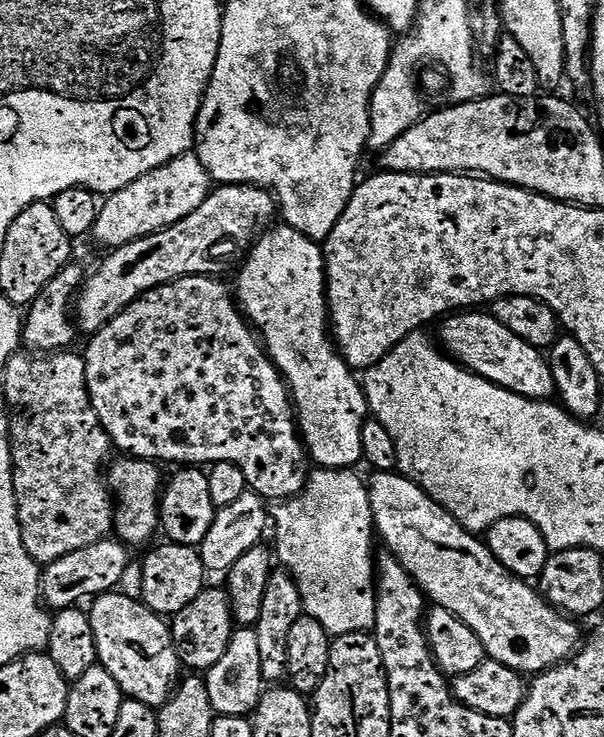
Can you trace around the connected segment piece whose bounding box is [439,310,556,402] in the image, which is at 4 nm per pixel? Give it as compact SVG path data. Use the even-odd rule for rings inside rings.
M460 310L449 315L440 326L443 351L469 372L527 400L548 402L556 396L556 383L545 353L511 332L491 311Z

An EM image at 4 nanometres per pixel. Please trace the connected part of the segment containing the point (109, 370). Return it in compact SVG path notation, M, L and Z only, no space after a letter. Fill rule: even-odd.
M206 274L183 276L172 280L160 288L150 290L130 306L126 306L105 328L91 333L89 340L92 341L89 342L88 349L83 349L82 355L86 366L86 386L90 394L90 402L98 414L98 422L104 428L104 433L115 447L117 444L124 451L121 453L137 460L153 462L173 460L176 466L211 466L222 462L237 464L246 478L249 489L257 492L268 502L273 502L272 500L280 502L285 498L299 496L304 491L306 477L309 475L308 468L310 469L304 445L302 444L299 448L272 448L272 444L276 444L276 440L272 440L272 436L276 436L276 432L280 432L280 428L288 428L288 424L298 424L288 385L276 371L276 365L269 360L261 337L257 335L243 311L238 307L233 289L229 285L227 288L222 281L215 280L214 277L206 276Z

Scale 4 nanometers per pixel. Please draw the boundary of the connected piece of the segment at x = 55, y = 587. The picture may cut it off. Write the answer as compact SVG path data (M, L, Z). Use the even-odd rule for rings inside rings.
M105 538L45 565L41 571L41 597L45 605L52 610L71 608L79 605L84 598L88 600L115 591L128 570L128 552L126 544L114 538Z

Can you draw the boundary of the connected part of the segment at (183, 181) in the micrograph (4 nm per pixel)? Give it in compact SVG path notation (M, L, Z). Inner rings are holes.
M195 154L179 156L138 178L130 186L111 193L100 205L94 237L96 236L98 243L105 244L105 249L121 248L142 239L149 232L168 228L194 214L194 210L198 210L198 206L202 206L202 202L208 197L209 191L210 177L199 158Z

